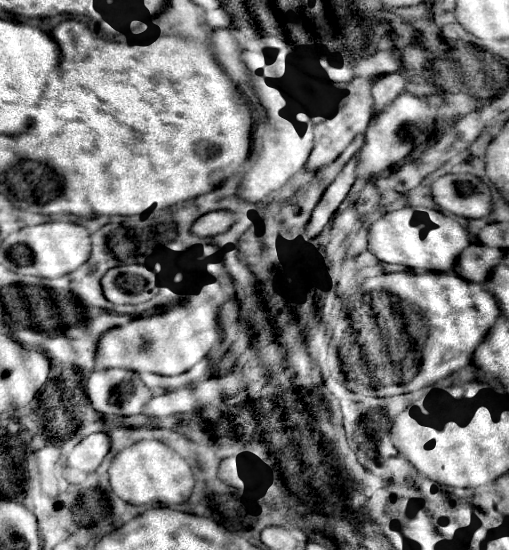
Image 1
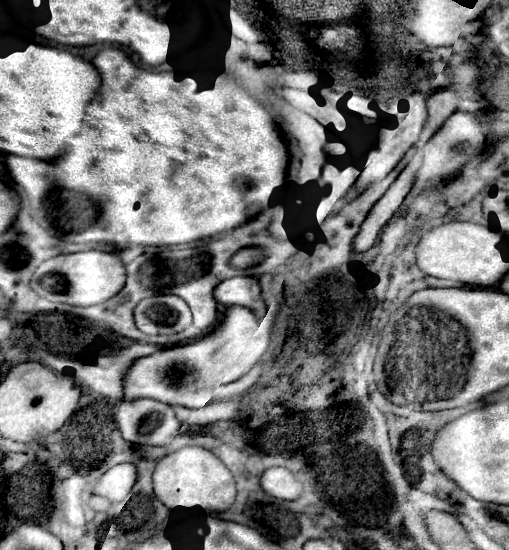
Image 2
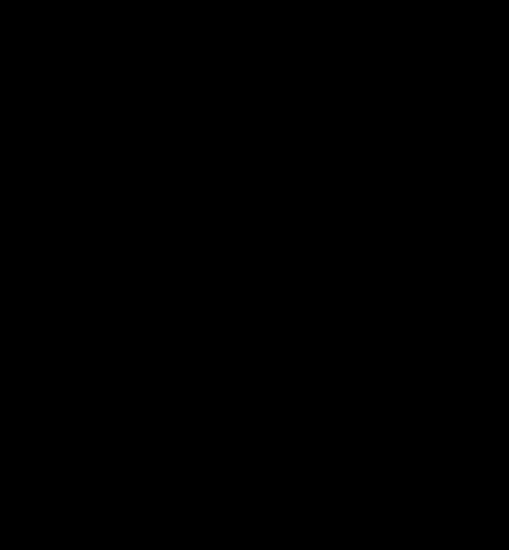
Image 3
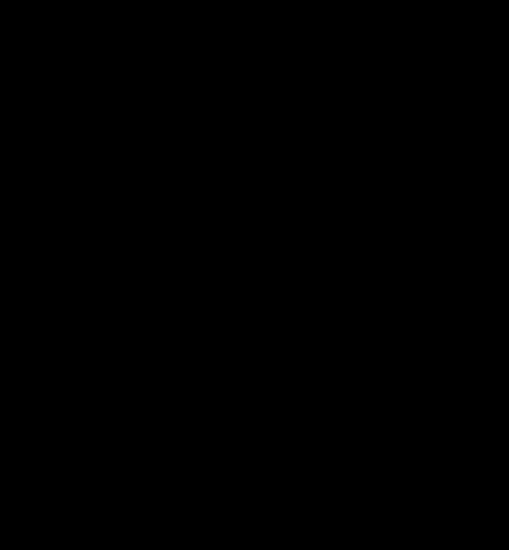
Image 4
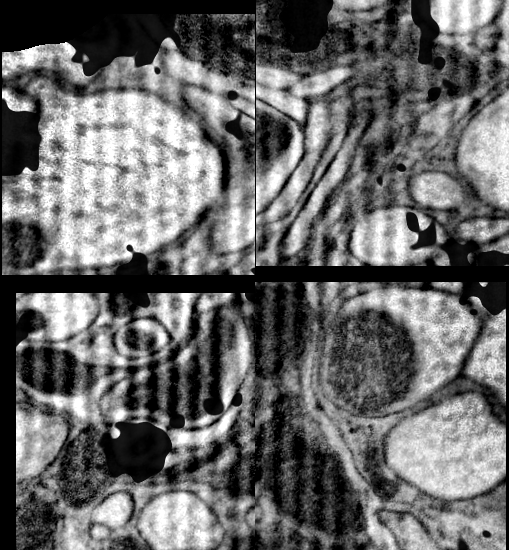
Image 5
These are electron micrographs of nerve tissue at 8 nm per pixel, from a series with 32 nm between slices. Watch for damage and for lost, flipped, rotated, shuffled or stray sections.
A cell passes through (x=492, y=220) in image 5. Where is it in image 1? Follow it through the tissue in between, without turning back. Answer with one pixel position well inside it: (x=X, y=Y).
(x=505, y=236)

